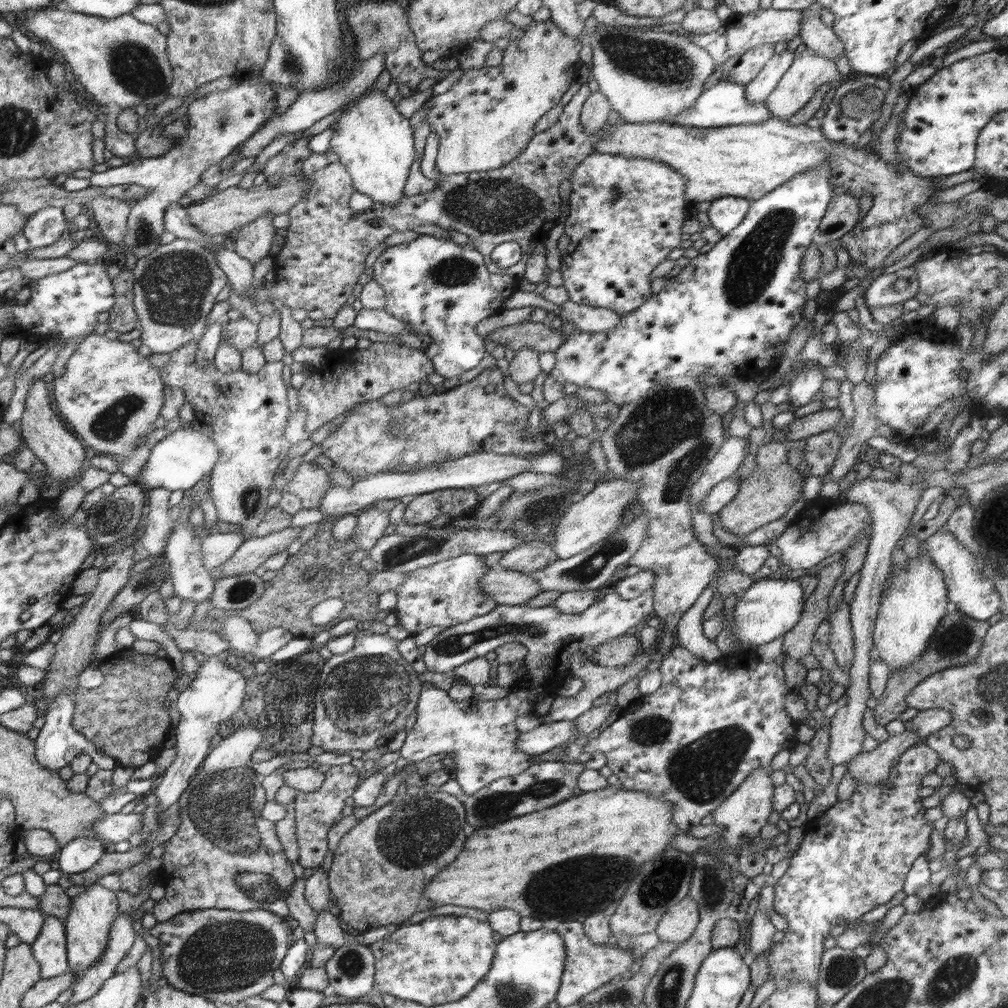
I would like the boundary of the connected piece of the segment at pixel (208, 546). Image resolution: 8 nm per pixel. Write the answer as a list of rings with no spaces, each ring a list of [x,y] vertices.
[[[215,532],[206,535],[201,544],[201,549],[203,550],[201,558],[208,570],[212,572],[212,569],[220,567],[221,564],[230,560],[245,540],[246,534],[240,532]]]

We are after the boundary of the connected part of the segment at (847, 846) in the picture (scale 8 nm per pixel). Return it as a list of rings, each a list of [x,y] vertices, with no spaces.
[[[920,742],[904,751],[899,760],[890,768],[888,781],[880,785],[858,785],[848,800],[838,800],[821,817],[804,826],[804,840],[790,858],[786,873],[773,886],[774,911],[788,921],[784,937],[774,943],[767,954],[769,976],[774,978],[777,990],[784,990],[799,980],[807,980],[817,986],[821,956],[825,951],[823,942],[830,936],[830,930],[840,924],[840,920],[857,922],[867,912],[888,904],[896,892],[903,890],[904,879],[914,860],[929,850],[934,826],[924,818],[923,798],[918,793],[923,787],[922,779],[934,772],[941,756],[925,742]]]

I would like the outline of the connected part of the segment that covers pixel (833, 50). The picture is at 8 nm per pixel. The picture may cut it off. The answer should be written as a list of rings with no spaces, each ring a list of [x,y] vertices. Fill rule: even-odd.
[[[813,6],[801,11],[803,20],[801,20],[800,36],[803,43],[813,51],[814,56],[824,56],[835,61],[845,52],[844,43],[836,36],[831,26],[822,23],[819,7]]]

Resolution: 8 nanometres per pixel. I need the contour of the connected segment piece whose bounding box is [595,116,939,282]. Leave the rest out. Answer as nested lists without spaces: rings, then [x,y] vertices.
[[[774,116],[761,123],[720,128],[680,126],[667,121],[628,124],[619,120],[604,129],[609,129],[610,135],[598,139],[596,153],[656,159],[668,164],[685,176],[685,198],[692,205],[724,196],[755,201],[797,174],[818,168],[827,160],[832,186],[841,186],[846,192],[862,190],[862,194],[876,194],[867,216],[840,238],[841,248],[850,252],[852,264],[846,273],[845,282],[853,278],[859,266],[872,270],[880,267],[899,244],[918,232],[926,217],[915,210],[917,206],[932,203],[929,198],[939,190],[933,185],[935,177],[913,173],[906,161],[900,160],[897,165],[891,165],[880,159],[878,151],[868,153],[865,147],[858,149],[855,144],[834,142],[824,136],[820,127],[812,128],[806,123],[793,125]]]

